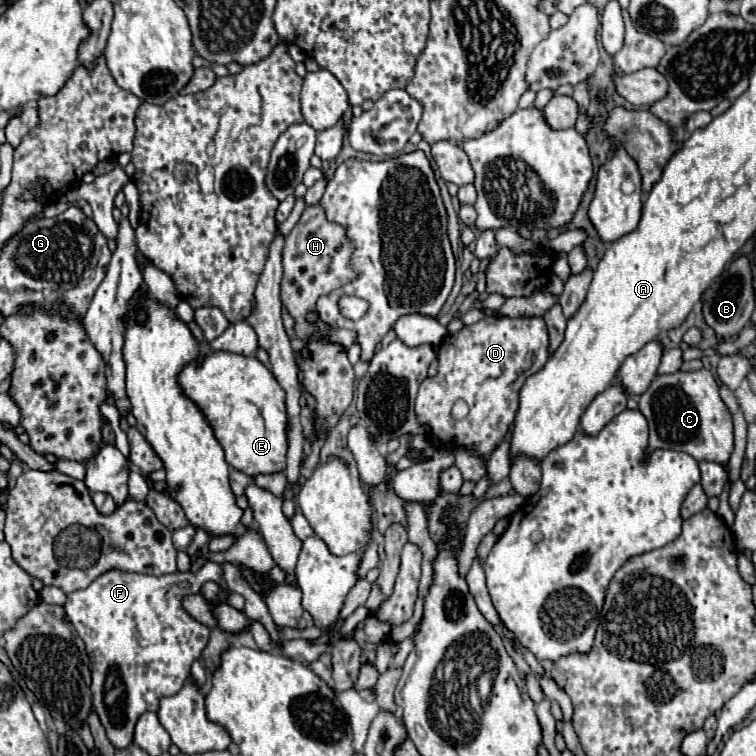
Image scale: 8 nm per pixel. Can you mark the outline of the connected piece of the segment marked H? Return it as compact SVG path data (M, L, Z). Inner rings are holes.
M320 205L306 207L296 227L286 235L286 243L282 249L284 277L282 277L280 297L296 321L294 329L298 337L308 339L312 333L312 325L306 323L304 315L314 309L316 299L354 279L354 273L348 265L350 255L352 255L352 245L346 241L344 229L334 223L328 223Z

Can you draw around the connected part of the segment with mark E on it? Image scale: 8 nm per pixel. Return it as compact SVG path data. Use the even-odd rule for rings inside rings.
M214 351L188 363L180 371L178 383L208 419L230 467L250 477L284 473L288 451L286 393L256 357Z

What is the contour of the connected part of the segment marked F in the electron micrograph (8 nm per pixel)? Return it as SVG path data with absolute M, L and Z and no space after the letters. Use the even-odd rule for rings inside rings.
M206 561L200 571L194 573L170 573L170 575L142 575L128 571L106 571L82 591L68 595L64 605L66 615L82 641L86 643L86 653L90 657L92 671L92 701L94 709L100 715L100 721L106 729L108 739L114 747L128 747L132 743L132 733L138 717L144 711L158 711L158 701L166 695L174 695L190 677L190 665L200 657L202 649L208 643L210 629L192 619L184 607L182 599L198 593L206 581L222 581L222 567L218 563Z

